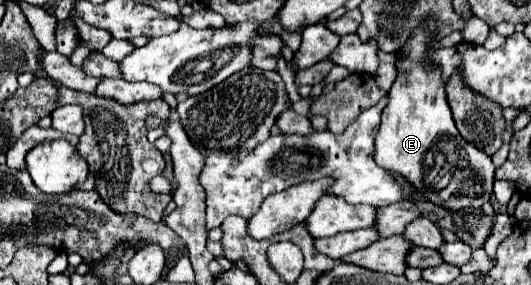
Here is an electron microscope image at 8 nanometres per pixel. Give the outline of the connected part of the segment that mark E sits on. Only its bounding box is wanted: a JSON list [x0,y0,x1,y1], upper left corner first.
[375,29,495,211]

